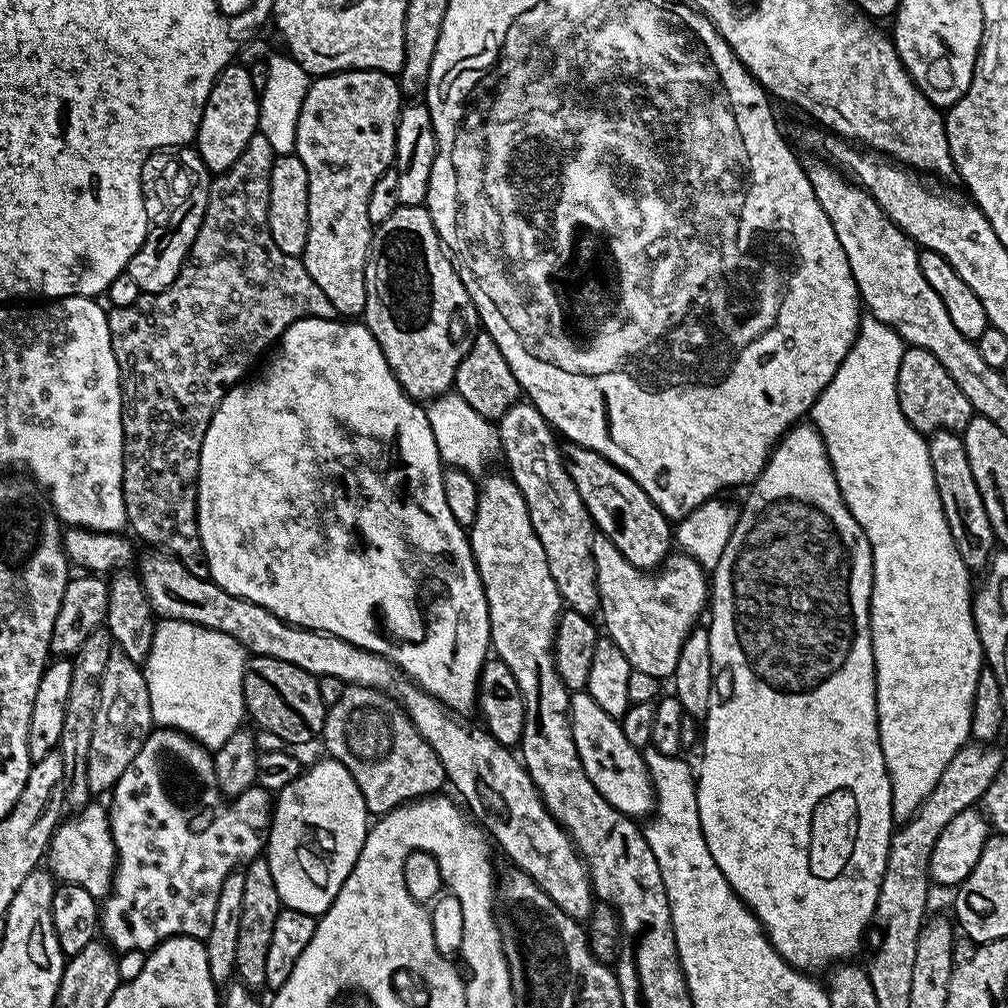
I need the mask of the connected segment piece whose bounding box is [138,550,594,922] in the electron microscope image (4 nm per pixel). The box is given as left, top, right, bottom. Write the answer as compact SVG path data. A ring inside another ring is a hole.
M160 550L153 552L156 553L141 562L138 575L157 617L185 620L203 628L218 630L222 634L230 634L230 638L237 640L245 653L252 656L278 658L306 670L314 677L338 678L346 686L360 684L376 688L397 701L418 734L422 734L434 754L438 754L447 783L453 784L460 791L459 799L466 805L467 811L487 829L498 848L500 843L501 850L516 863L513 865L525 872L543 892L550 894L554 906L566 910L570 918L587 921L594 903L588 866L577 852L568 831L544 805L536 783L513 749L498 743L483 727L475 728L467 724L463 715L453 712L423 688L417 687L384 656L356 647L337 636L288 624L254 602L226 594L226 590L222 590L211 578L203 580L190 574L183 559L163 556Z

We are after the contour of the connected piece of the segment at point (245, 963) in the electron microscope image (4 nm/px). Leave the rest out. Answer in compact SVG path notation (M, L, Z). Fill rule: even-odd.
M267 859L247 861L243 869L242 914L238 918L238 951L236 953L235 975L239 983L253 990L266 985L266 953L270 950L270 938L274 934L274 922L282 907L278 886L274 886L274 874L270 874Z

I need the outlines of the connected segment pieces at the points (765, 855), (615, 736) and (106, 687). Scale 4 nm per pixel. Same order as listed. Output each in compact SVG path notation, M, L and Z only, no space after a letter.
M800 422L787 429L785 435L780 437L779 444L772 450L772 456L766 462L762 474L753 480L750 485L748 497L740 508L740 517L734 526L734 534L730 534L730 542L726 542L726 550L722 550L722 558L718 558L718 566L710 572L710 616L712 621L706 624L708 637L710 638L710 662L712 663L712 693L708 703L708 714L702 721L702 732L704 728L704 757L698 764L698 779L696 782L696 793L698 794L698 818L702 826L702 834L706 838L706 846L710 846L710 854L714 854L714 862L718 862L718 870L726 874L726 882L738 894L738 898L744 901L744 905L756 915L760 925L768 933L768 941L774 946L774 950L787 964L793 968L800 969L805 974L815 973L815 968L827 969L837 962L848 962L860 948L864 940L864 931L870 928L875 914L875 904L878 902L879 888L882 886L883 875L886 873L887 852L890 850L892 833L894 831L894 817L892 815L892 783L888 777L888 767L882 754L880 745L880 731L878 730L878 718L876 717L876 663L874 662L874 650L872 649L872 635L870 634L870 594L872 593L872 547L854 514L846 506L846 502L840 493L840 487L836 481L836 475L832 469L832 463L828 457L828 451L824 445L824 439L820 432L811 423Z
M587 690L571 693L568 701L568 721L572 724L574 746L578 750L578 758L598 794L610 802L622 814L633 818L647 817L654 808L652 779L648 766L644 762L641 749L630 746L626 742L626 734L622 734L620 720L606 714L594 698L590 698Z
M112 651L105 673L102 674L97 706L94 734L90 738L90 758L86 761L86 782L89 793L108 794L118 778L122 778L122 770L126 770L126 766L134 760L134 754L138 754L142 742L154 727L143 667L130 662L126 654Z

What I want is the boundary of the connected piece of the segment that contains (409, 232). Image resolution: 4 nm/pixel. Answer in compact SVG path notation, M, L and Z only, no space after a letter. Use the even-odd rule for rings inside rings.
M405 204L386 222L375 225L366 266L366 306L362 323L374 334L394 378L407 396L431 402L455 385L456 371L478 331L476 307L460 281L459 271L436 232L427 207Z

